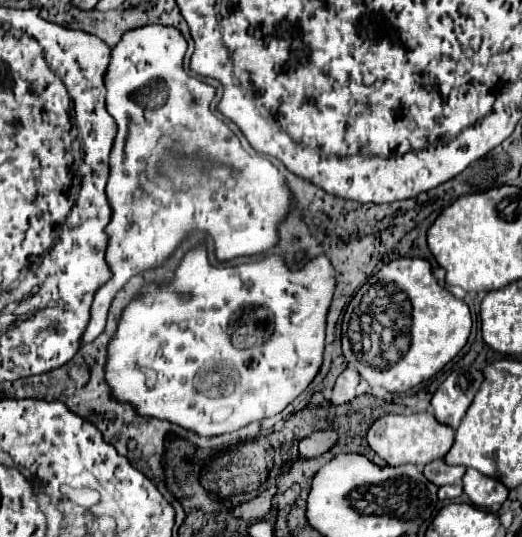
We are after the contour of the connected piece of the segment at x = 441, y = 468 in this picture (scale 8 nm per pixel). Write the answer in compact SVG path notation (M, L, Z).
M436 459L436 461L432 461L432 463L428 463L424 467L426 479L432 481L432 483L436 483L438 487L460 481L462 475L464 475L464 471L466 471L464 467L452 467L452 465L444 463L444 459Z

